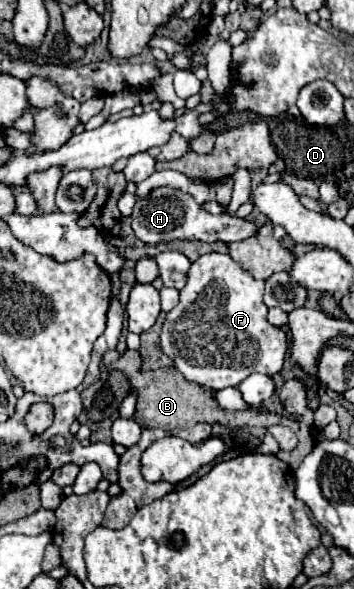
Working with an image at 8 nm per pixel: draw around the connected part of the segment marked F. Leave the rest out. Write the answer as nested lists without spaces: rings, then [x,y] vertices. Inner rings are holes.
[[[209,253],[191,263],[187,283],[179,291],[179,303],[167,313],[161,329],[161,351],[173,361],[187,381],[199,383],[205,389],[223,389],[239,385],[253,373],[275,375],[281,371],[289,351],[283,329],[267,321],[267,307],[263,303],[263,281],[253,279],[227,253]]]

